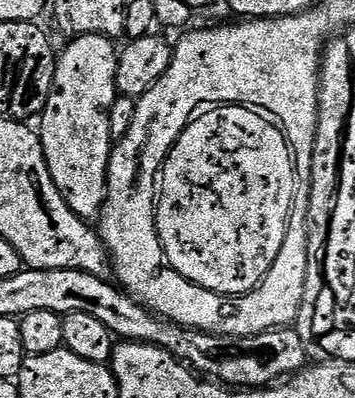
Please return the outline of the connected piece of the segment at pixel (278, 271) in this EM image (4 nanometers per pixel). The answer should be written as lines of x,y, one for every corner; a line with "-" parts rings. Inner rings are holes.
281,16
274,20
253,20
251,18
245,19
243,22
232,22
229,28
200,28
196,32
196,36
192,30
185,31
180,41
175,41
174,51
172,53
172,61
166,70
166,74
162,74
162,78
158,81
148,93
136,100
136,109
134,110
134,122
130,124
130,130
125,136
119,137
118,143
112,149
112,157
108,163
108,194
104,197
104,206
100,209
98,217
98,235
108,254
111,263
114,265
114,280
119,287
123,288
132,299
137,300
148,311
153,312
155,316
162,316
165,320
173,320
176,324
181,324
183,328
197,328
199,332
213,332
216,336
257,336
263,332
269,332
271,328
287,328
295,321
299,310
305,307
304,301
304,287
307,280
307,258
308,258
308,224
307,218
309,216
310,208
310,190
312,189
312,142
314,139
314,132
317,122
317,112
319,104
314,104
310,98
306,98
306,102
302,102
302,94
300,94
300,62
304,62
304,58
314,60
314,56
306,56
312,54
314,50
314,42
308,42
312,38
304,38
306,35
306,26
303,22
294,22
291,16
-
280,42
284,46
284,54
288,60
280,60
-
205,99
218,101
232,101
232,99
245,100
250,102
251,107
260,107
262,110
268,111
275,117
281,118
283,124
289,127
289,134
291,141
294,142
294,148
298,152
298,163
300,167
301,184
297,187
298,195
296,198
296,211
293,212
291,225
288,230
288,241
284,244
283,251
278,253
278,258
274,258
274,266
270,266
270,270
264,275
263,280
260,281
258,288
246,293
244,296
217,296
215,292
206,290
202,286
198,286
194,282
190,282
186,278
182,278
182,274
178,274
168,264
167,258
164,257
164,247
160,244
160,235
156,229
156,216
152,212
152,172
156,172
156,164
160,164
160,156
164,156
164,152
168,152
168,144
172,144
176,132
180,132
180,127
185,124
185,119
201,101

